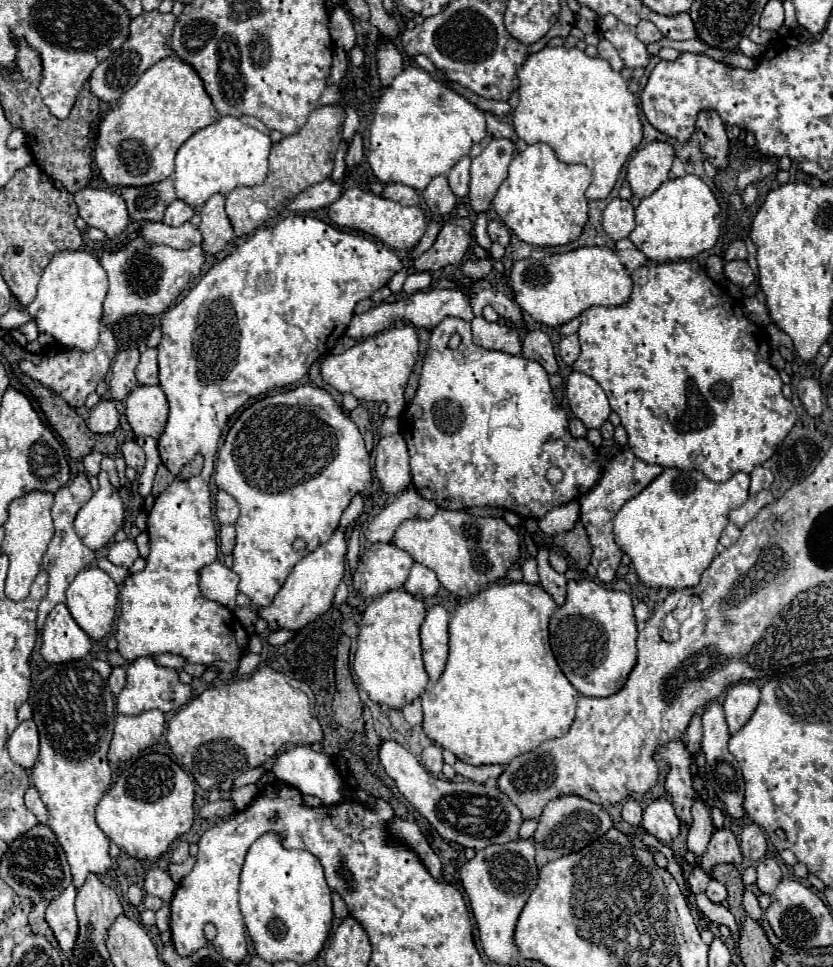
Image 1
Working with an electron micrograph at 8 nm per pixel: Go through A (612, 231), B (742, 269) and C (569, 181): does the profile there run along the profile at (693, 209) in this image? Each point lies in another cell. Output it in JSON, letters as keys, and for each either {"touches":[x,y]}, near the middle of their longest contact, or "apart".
{"A":{"touches":[634,223]},"B":"apart","C":"apart"}

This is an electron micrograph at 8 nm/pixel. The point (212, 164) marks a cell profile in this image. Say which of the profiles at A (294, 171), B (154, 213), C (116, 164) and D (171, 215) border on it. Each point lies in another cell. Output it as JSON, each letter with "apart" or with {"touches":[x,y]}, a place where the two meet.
{"A":{"touches":[256,184]},"B":{"touches":[174,187]},"C":{"touches":[188,138]},"D":{"touches":[187,203]}}

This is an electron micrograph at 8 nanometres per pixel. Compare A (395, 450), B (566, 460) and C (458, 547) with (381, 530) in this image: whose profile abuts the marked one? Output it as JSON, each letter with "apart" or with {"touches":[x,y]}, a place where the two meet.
{"A":{"touches":[400,493]},"B":{"touches":[423,497]},"C":{"touches":[414,518]}}

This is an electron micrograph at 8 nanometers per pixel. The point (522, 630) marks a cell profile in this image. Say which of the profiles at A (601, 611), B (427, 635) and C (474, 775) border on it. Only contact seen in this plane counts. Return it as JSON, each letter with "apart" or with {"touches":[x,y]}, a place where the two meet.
{"A":{"touches":[555,657]},"B":{"touches":[447,655]},"C":{"touches":[480,764]}}

